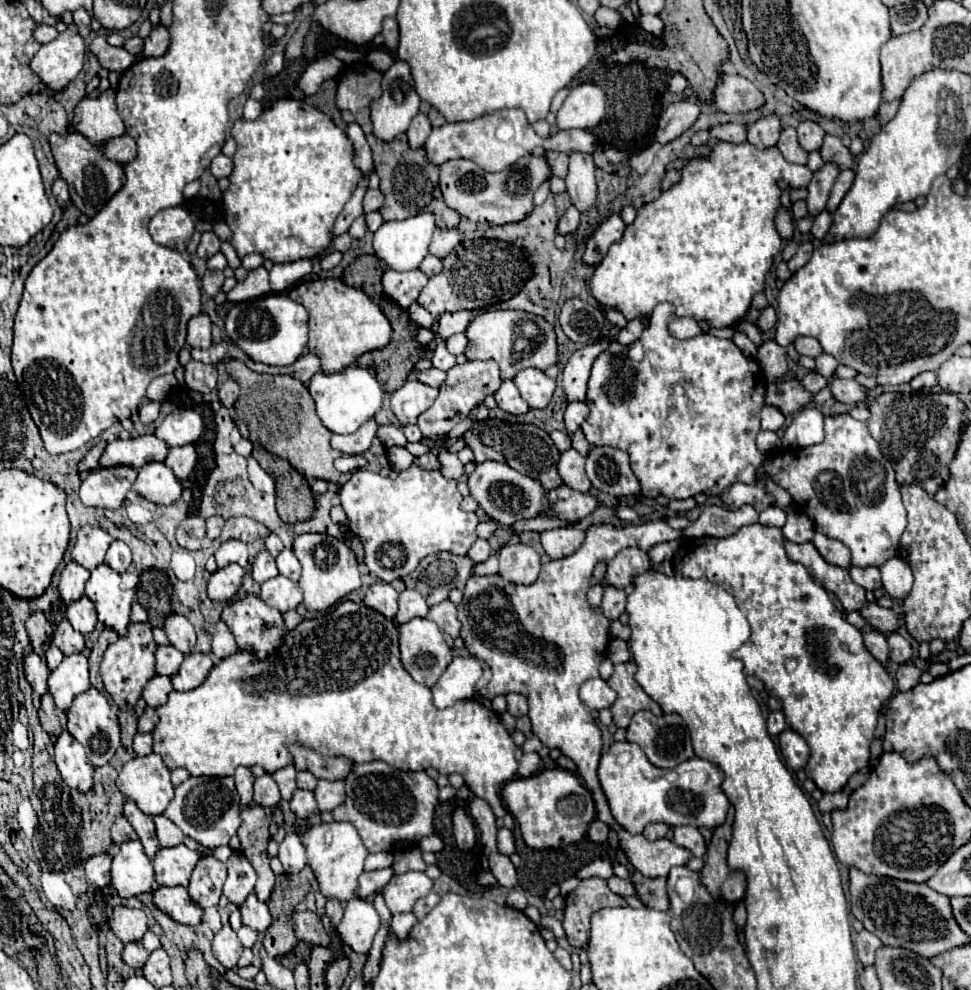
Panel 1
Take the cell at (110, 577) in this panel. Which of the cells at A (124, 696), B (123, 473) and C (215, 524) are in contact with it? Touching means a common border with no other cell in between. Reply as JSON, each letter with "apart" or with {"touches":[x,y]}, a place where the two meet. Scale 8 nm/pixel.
{"A":{"touches":[127,631]},"B":"apart","C":"apart"}

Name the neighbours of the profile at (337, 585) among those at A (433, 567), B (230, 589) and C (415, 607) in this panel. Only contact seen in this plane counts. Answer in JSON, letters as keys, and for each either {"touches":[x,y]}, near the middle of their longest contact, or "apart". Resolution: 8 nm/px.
{"A":"apart","B":"apart","C":"apart"}

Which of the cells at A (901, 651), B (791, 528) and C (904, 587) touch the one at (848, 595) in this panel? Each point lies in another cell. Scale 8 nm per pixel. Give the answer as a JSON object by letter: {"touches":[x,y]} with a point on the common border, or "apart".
{"A":"apart","B":{"touches":[798,542]},"C":"apart"}

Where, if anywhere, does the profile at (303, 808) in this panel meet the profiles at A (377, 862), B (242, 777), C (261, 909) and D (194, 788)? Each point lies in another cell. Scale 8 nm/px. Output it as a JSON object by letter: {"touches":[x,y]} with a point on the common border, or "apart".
{"A":"apart","B":"apart","C":"apart","D":"apart"}

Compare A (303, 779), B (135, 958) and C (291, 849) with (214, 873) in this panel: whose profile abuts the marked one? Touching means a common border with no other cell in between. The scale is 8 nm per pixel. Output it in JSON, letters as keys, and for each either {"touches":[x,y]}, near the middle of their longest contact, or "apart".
{"A":"apart","B":"apart","C":"apart"}

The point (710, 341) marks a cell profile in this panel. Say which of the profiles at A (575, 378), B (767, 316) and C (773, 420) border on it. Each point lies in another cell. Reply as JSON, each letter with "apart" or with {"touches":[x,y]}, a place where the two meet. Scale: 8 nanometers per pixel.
{"A":{"touches":[591,367]},"B":"apart","C":{"touches":[760,416]}}

